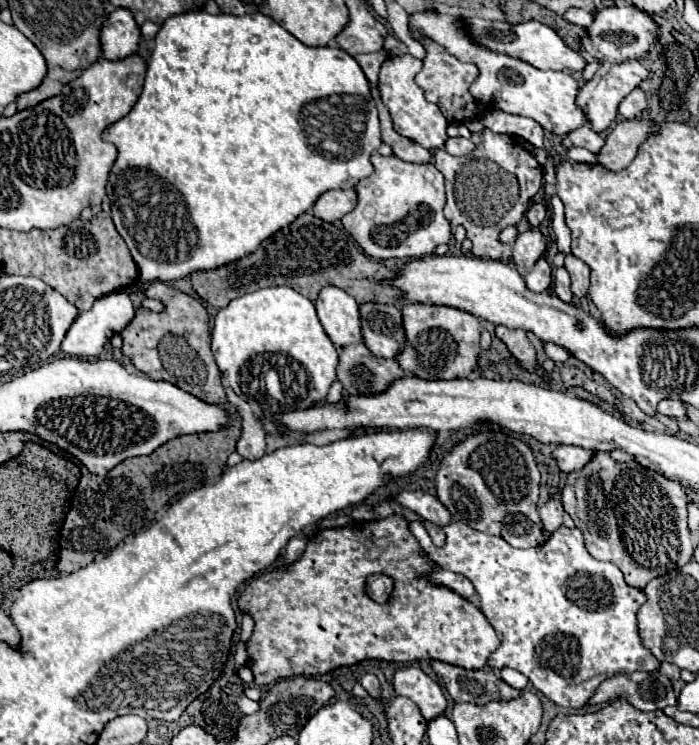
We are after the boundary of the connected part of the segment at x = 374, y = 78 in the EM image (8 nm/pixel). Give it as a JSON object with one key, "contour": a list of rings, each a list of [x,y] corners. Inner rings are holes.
{"contour":[[[380,50],[380,52],[372,52],[372,54],[356,54],[356,62],[360,64],[360,68],[364,70],[368,82],[372,84],[372,90],[376,90],[376,84],[378,84],[378,70],[382,66],[382,62],[386,60],[386,50]]]}

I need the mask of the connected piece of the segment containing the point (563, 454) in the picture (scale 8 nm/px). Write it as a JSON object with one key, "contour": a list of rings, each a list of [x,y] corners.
{"contour":[[[560,444],[552,450],[550,454],[556,462],[556,466],[562,470],[562,472],[572,472],[572,470],[580,470],[584,468],[590,458],[592,458],[592,452],[590,450],[584,450],[584,448],[578,448],[578,446],[566,446],[566,444]]]}

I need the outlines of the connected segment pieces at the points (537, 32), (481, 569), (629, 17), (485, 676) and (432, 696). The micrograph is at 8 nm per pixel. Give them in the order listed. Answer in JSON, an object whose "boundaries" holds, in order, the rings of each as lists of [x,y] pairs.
{"boundaries":[[[[464,18],[464,24],[470,32],[472,38],[476,38],[476,42],[488,46],[490,50],[508,54],[508,56],[516,56],[520,60],[526,60],[528,64],[536,66],[536,68],[550,68],[550,70],[584,70],[588,66],[588,62],[584,60],[584,56],[580,52],[574,52],[572,48],[568,48],[562,38],[546,24],[542,22],[522,22],[522,24],[508,24],[508,22],[492,22],[492,20],[484,20],[484,18]]],[[[410,522],[408,528],[434,564],[466,576],[474,584],[482,604],[480,610],[500,638],[500,648],[490,656],[488,666],[508,666],[522,672],[534,688],[552,702],[566,708],[582,708],[602,680],[624,672],[660,668],[660,662],[642,644],[636,628],[636,612],[646,602],[644,592],[628,586],[614,564],[594,560],[584,548],[582,532],[578,528],[560,526],[544,546],[540,544],[528,550],[512,548],[502,536],[488,536],[462,522],[444,526],[446,542],[442,548],[434,546],[420,522]]],[[[610,6],[594,16],[592,26],[582,38],[582,48],[600,62],[624,62],[628,58],[640,58],[658,40],[658,24],[636,6]]],[[[430,660],[432,670],[436,672],[436,676],[440,678],[440,682],[444,684],[446,692],[450,694],[450,698],[454,702],[470,702],[470,704],[486,704],[490,700],[512,700],[518,696],[518,690],[514,690],[512,686],[508,686],[506,682],[502,682],[492,670],[466,670],[460,666],[452,666],[440,660]]],[[[418,666],[400,668],[394,674],[394,690],[398,696],[412,698],[426,720],[432,720],[446,710],[446,698],[442,694],[442,688]]]]}

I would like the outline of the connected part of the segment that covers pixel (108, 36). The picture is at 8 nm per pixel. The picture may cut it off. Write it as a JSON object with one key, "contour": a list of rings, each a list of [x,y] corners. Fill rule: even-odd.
{"contour":[[[116,8],[102,26],[102,58],[122,60],[138,50],[140,28],[130,10]]]}

